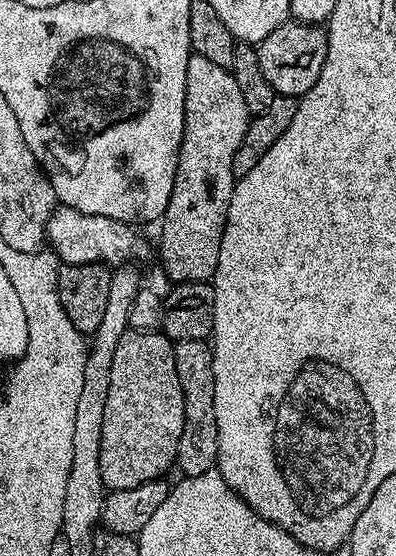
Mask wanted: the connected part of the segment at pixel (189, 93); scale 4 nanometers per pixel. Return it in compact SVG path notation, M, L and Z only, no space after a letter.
M190 53L185 85L185 131L171 200L161 226L161 266L170 283L209 282L219 264L219 244L233 191L233 161L251 121L242 83L207 56Z

